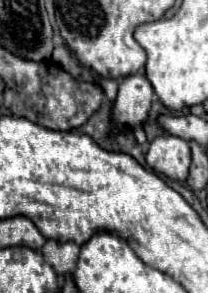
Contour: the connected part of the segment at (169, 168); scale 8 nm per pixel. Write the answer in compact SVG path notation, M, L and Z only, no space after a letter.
M159 135L149 143L147 165L175 181L185 181L191 165L189 143L175 135Z

